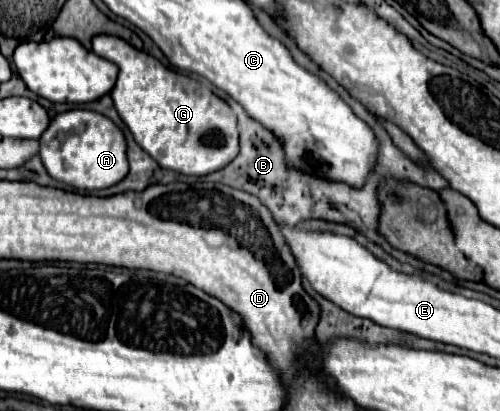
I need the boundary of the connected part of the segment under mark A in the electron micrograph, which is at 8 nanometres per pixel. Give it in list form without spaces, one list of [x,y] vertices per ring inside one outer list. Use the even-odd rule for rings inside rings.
[[[69,110],[57,114],[41,136],[39,156],[47,172],[77,190],[101,190],[117,184],[129,172],[127,142],[123,132],[103,114],[91,110]]]

